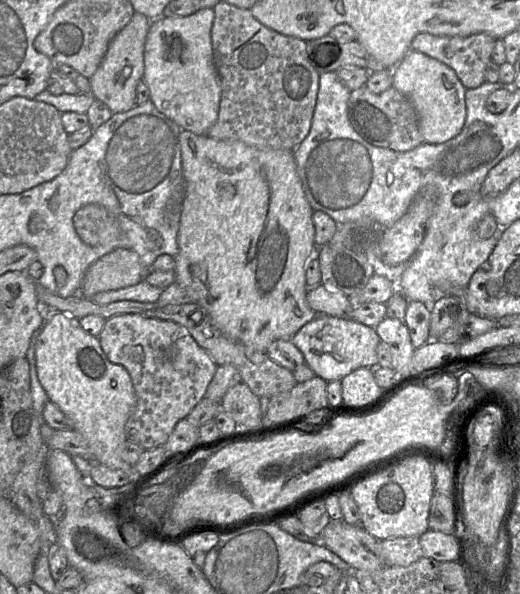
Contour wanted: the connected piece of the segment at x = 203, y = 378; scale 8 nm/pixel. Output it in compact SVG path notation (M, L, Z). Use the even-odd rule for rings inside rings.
M133 313L115 315L105 320L98 340L108 360L123 366L128 372L135 390L136 405L125 424L128 441L138 444L144 450L163 446L175 425L186 418L203 399L217 365L188 330L173 321L147 318Z

